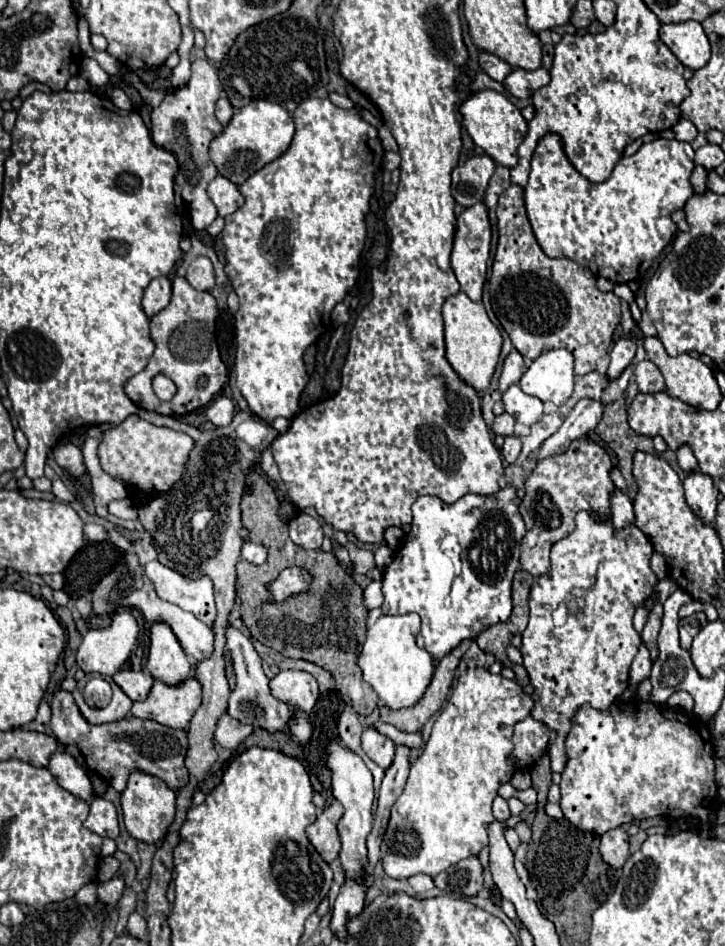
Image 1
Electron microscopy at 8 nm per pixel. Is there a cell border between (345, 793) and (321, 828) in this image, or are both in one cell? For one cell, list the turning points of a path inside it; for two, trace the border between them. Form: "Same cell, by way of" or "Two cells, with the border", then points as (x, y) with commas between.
Two cells, with the border (332, 799), (338, 800), (344, 808), (344, 814), (337, 824), (341, 841), (339, 858)

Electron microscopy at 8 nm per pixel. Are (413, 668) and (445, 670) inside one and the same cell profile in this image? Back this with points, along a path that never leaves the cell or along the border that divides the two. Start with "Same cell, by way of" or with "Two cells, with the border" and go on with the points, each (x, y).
Two cells, with the border (380, 705), (393, 710), (405, 709), (416, 705), (432, 682), (435, 666)

